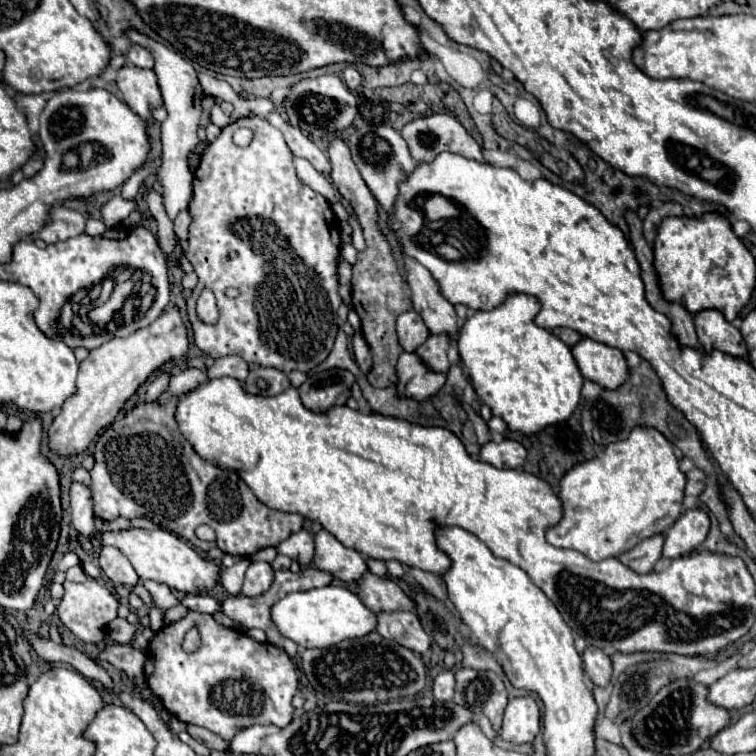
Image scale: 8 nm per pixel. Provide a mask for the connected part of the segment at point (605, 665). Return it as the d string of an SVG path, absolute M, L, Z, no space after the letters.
M589 645L581 657L583 657L585 673L589 675L593 685L605 687L611 679L611 659L599 647L593 647L593 645Z

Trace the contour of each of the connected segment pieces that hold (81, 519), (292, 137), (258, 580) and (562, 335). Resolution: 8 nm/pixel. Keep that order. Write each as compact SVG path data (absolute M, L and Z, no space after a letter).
M73 483L71 485L71 515L73 515L73 527L85 539L101 537L101 531L97 529L97 525L93 521L91 491L81 483Z
M277 111L271 113L271 115L267 115L267 119L269 119L275 127L281 129L281 133L285 135L285 141L287 141L287 145L291 147L293 155L305 157L317 171L321 171L321 173L325 173L325 175L329 173L329 157L327 157L301 129L289 125Z
M253 561L245 573L245 583L243 583L243 595L249 597L257 597L261 593L265 593L271 583L273 583L273 567L269 563L263 561Z
M553 329L551 331L555 337L559 337L563 343L567 343L569 347L573 347L579 339L581 339L581 335L577 333L577 331L573 331L573 329Z

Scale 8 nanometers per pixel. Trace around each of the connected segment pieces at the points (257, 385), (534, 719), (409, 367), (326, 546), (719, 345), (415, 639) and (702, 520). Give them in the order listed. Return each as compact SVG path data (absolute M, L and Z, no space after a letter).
M255 367L249 371L249 377L245 381L245 391L251 395L261 395L261 397L273 397L291 387L289 377L271 367Z
M531 695L511 699L503 715L501 737L517 745L531 743L539 733L539 729L541 729L541 711L537 701Z
M401 353L397 361L397 397L425 401L445 383L443 373L433 373L415 353Z
M321 529L315 535L315 557L313 557L313 565L317 569L321 569L321 571L333 573L335 579L341 579L345 583L357 581L367 571L365 557L359 551L341 545L325 529Z
M713 309L699 311L693 317L693 321L695 321L701 349L705 353L711 353L713 349L717 349L737 359L745 359L745 361L749 359L749 353L739 329L735 329L719 311L713 311Z
M411 611L377 613L377 633L381 633L385 639L397 641L399 645L403 645L415 653L425 653L431 647L431 639L421 629L417 615Z
M687 509L665 533L663 557L677 559L697 549L709 533L709 517L701 509Z

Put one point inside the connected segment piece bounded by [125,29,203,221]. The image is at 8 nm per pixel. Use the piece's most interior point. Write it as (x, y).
(182, 94)

